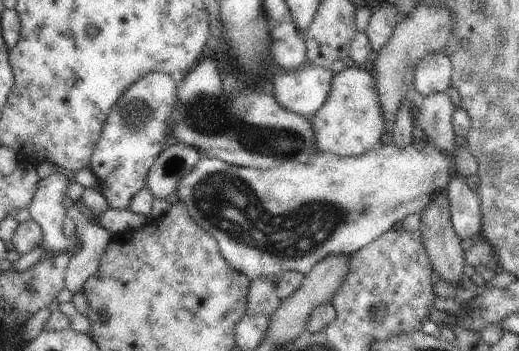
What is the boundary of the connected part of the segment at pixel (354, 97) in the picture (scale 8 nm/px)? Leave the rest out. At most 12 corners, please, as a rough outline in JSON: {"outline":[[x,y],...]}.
{"outline":[[371,68],[336,73],[309,118],[317,150],[355,157],[385,133]]}

